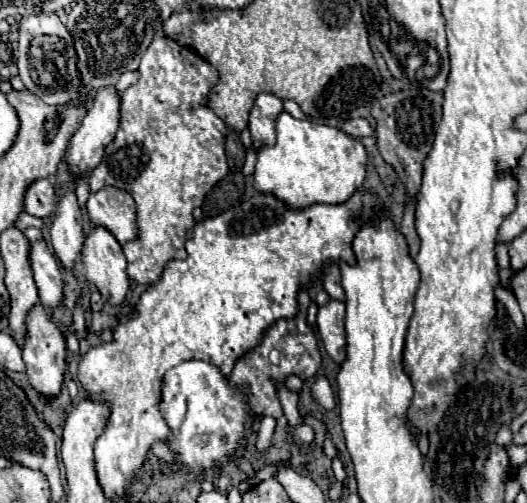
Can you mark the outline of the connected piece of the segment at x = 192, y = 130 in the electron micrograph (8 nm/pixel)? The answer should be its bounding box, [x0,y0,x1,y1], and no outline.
[90,34,228,286]

